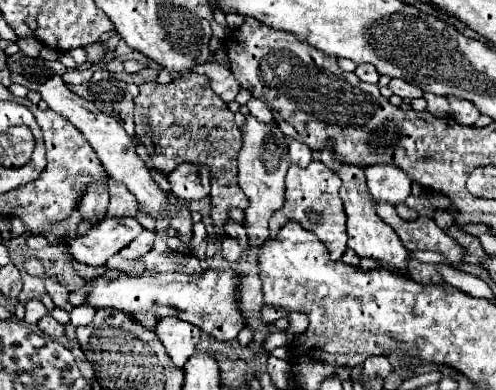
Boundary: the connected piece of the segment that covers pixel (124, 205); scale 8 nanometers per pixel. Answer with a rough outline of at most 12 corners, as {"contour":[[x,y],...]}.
{"contour":[[113,180],[107,216],[137,214],[137,200],[123,182]]}

